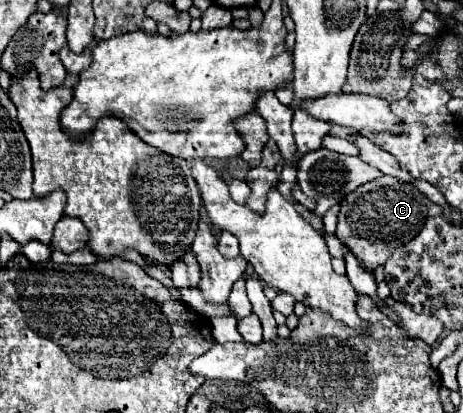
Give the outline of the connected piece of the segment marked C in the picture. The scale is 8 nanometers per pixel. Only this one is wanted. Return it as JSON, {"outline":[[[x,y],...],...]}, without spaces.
{"outline":[[[387,176],[387,190],[381,180],[371,180],[347,196],[347,206],[343,204],[337,216],[337,238],[351,250],[365,270],[373,272],[377,266],[385,264],[395,248],[413,240],[429,216],[443,216],[443,208],[431,202],[413,184]]]}

